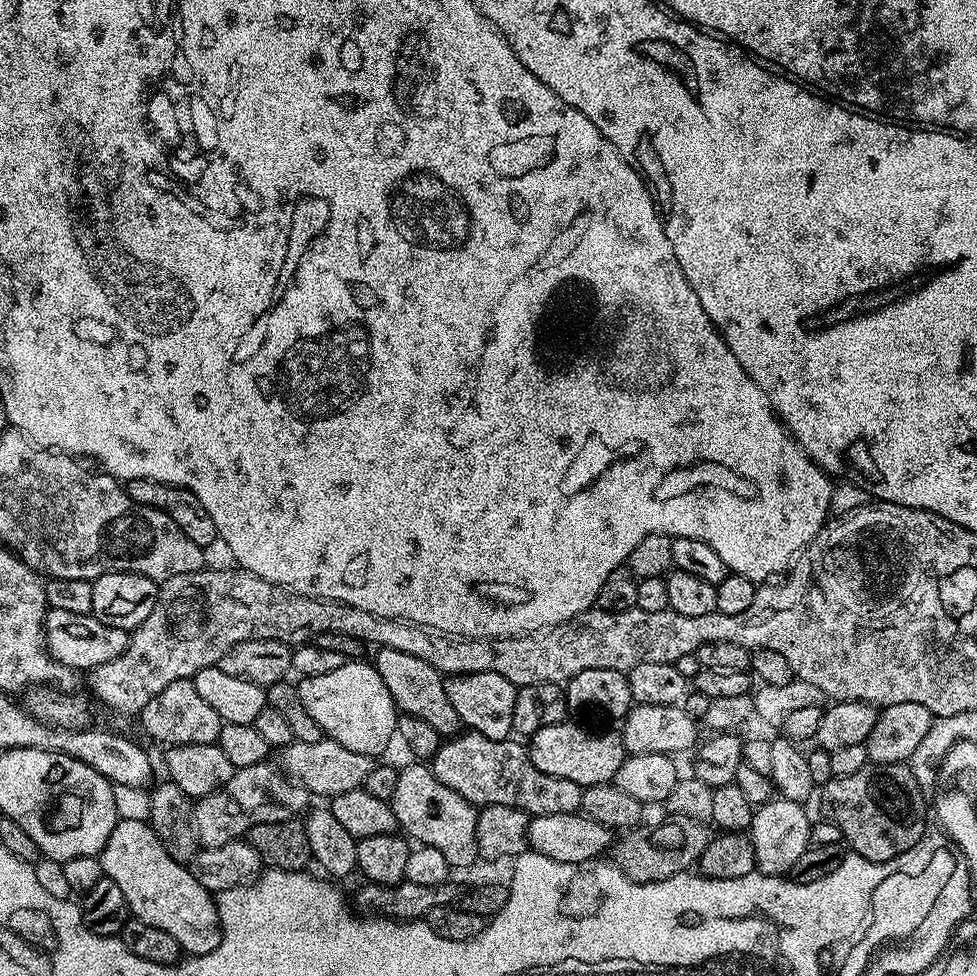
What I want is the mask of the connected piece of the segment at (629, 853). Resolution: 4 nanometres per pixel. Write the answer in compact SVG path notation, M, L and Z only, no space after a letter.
M669 815L668 820L653 828L637 826L625 831L610 849L611 859L629 880L639 884L653 884L668 877L683 875L700 860L712 839L712 833L703 821L686 818L685 815Z

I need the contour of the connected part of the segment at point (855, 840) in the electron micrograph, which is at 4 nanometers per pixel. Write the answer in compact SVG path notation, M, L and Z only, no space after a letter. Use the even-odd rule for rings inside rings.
M871 762L855 774L845 776L833 776L818 792L818 800L824 803L823 815L832 820L838 830L844 835L843 843L855 855L866 858L875 864L881 864L887 860L898 858L906 850L910 850L915 844L925 839L923 828L924 819L928 812L924 809L924 793L914 778L912 768L907 763L902 764L873 764Z

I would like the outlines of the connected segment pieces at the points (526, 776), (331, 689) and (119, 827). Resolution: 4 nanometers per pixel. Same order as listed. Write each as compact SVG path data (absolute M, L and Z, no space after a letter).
M471 730L445 739L432 756L430 767L434 778L450 790L458 790L466 802L483 806L514 806L527 812L529 817L542 814L570 814L580 811L584 789L570 778L554 778L554 774L542 774L532 764L527 747L519 739L495 740Z
M352 658L331 674L303 677L296 689L302 706L322 726L327 739L346 746L346 750L358 750L358 754L376 758L379 752L387 750L392 736L394 740L397 735L398 709L394 698L390 698L390 690L386 690L386 682L382 682L382 674L371 663L364 662Z
M117 819L114 830L99 857L105 877L113 879L115 885L122 890L125 902L128 904L128 911L135 919L150 922L150 926L158 926L158 930L166 930L166 934L170 934L174 942L178 942L181 953L188 956L210 954L210 950L218 946L222 938L222 930L213 893L207 892L202 882L194 878L191 867L166 854L166 846L158 842L158 834L154 834L151 824Z

